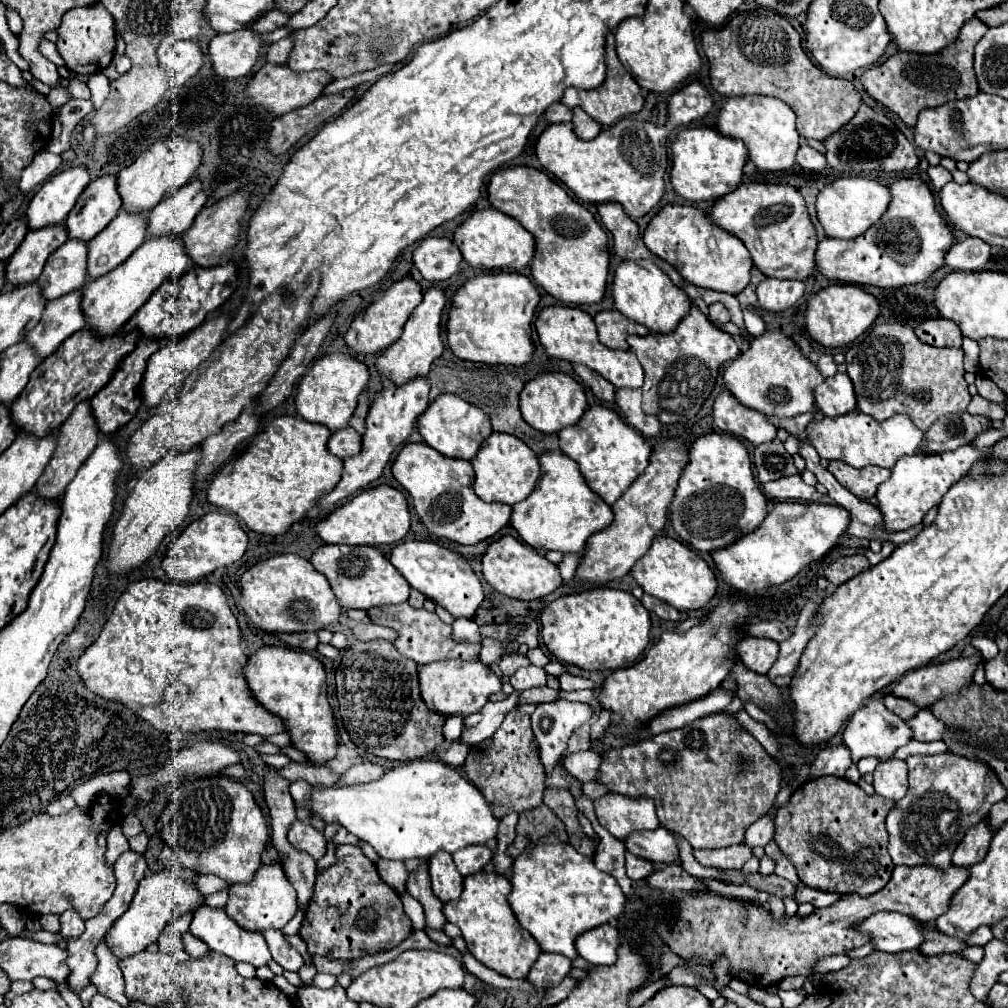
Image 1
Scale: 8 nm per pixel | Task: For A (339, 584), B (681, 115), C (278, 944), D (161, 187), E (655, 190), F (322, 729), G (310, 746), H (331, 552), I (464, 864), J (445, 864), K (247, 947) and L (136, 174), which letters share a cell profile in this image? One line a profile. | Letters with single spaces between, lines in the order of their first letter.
A H
B E
C
D L
F G
I
J
K

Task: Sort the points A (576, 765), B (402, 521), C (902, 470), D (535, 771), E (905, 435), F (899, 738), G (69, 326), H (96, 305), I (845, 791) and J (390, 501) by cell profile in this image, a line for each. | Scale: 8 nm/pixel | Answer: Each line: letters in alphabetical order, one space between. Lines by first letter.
A
B J
C
D
E
F
G
H
I

